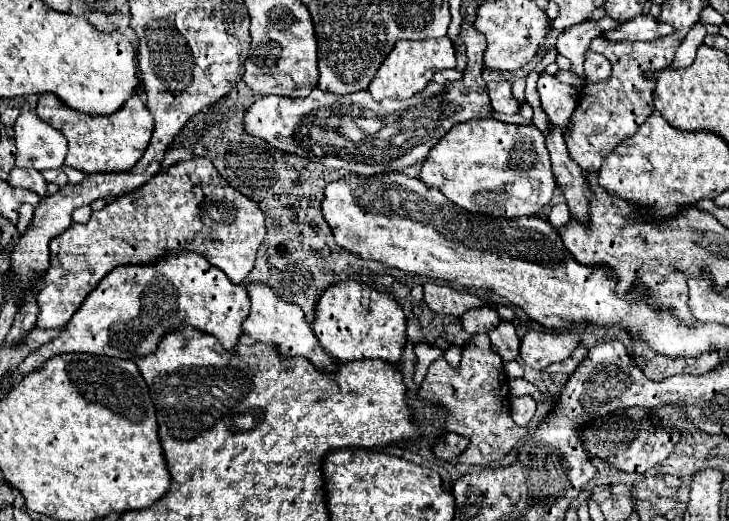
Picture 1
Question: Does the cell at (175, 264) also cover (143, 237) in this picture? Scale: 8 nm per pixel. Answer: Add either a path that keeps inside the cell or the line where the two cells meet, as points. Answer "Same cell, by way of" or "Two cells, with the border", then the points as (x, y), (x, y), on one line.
Two cells, with the border (117, 267), (153, 265), (165, 259), (173, 252), (199, 253), (209, 261), (209, 264), (215, 267)

